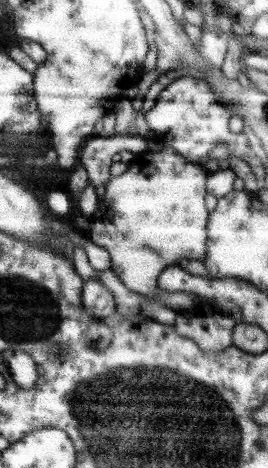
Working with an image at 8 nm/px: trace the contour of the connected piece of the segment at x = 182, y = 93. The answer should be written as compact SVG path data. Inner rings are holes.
M190 76L175 79L164 88L157 88L157 99L154 106L149 106L142 112L148 120L148 127L165 144L172 146L180 156L184 156L192 164L200 164L210 172L218 172L220 166L216 159L208 157L209 152L218 144L228 146L236 158L241 159L248 152L248 138L240 132L230 132L230 110L224 104L218 104L219 98L209 89L208 82Z

